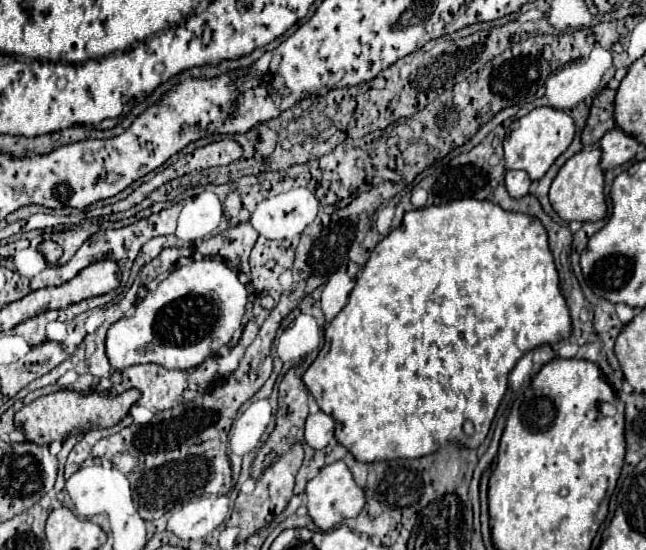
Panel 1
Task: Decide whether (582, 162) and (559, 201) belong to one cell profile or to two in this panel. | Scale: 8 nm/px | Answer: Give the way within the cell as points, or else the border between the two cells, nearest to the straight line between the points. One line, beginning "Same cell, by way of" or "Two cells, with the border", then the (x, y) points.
Same cell, by way of (573, 183)

